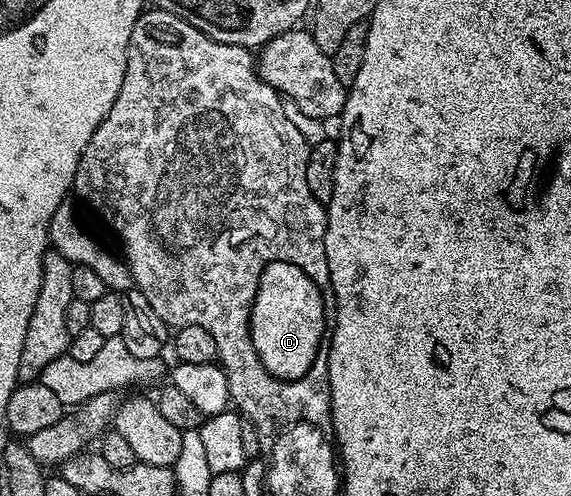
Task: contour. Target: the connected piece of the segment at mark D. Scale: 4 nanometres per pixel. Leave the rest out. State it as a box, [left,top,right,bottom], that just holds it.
[254,266,336,376]

